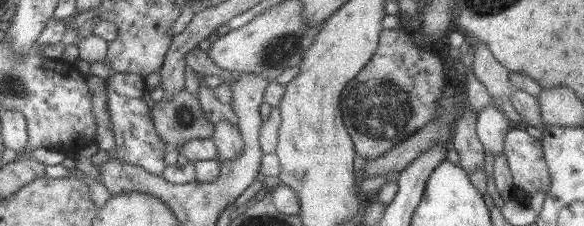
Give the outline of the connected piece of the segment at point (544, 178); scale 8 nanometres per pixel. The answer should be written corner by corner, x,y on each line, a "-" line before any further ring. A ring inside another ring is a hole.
518,125
505,135
502,152
513,181
511,199
517,202
526,202
537,192
548,192
550,176
541,145

